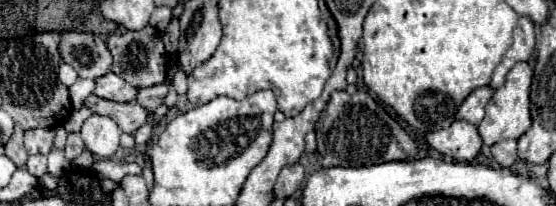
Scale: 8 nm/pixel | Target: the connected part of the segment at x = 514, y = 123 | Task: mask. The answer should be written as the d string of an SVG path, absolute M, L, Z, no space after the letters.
M517 62L509 70L507 82L493 92L493 98L485 106L485 118L479 124L479 134L483 138L483 144L491 146L491 144L495 144L499 140L505 140L505 138L515 138L517 140L521 134L525 134L525 130L529 130L529 126L531 126L531 114L529 114L531 78L533 78L533 70L527 62Z

